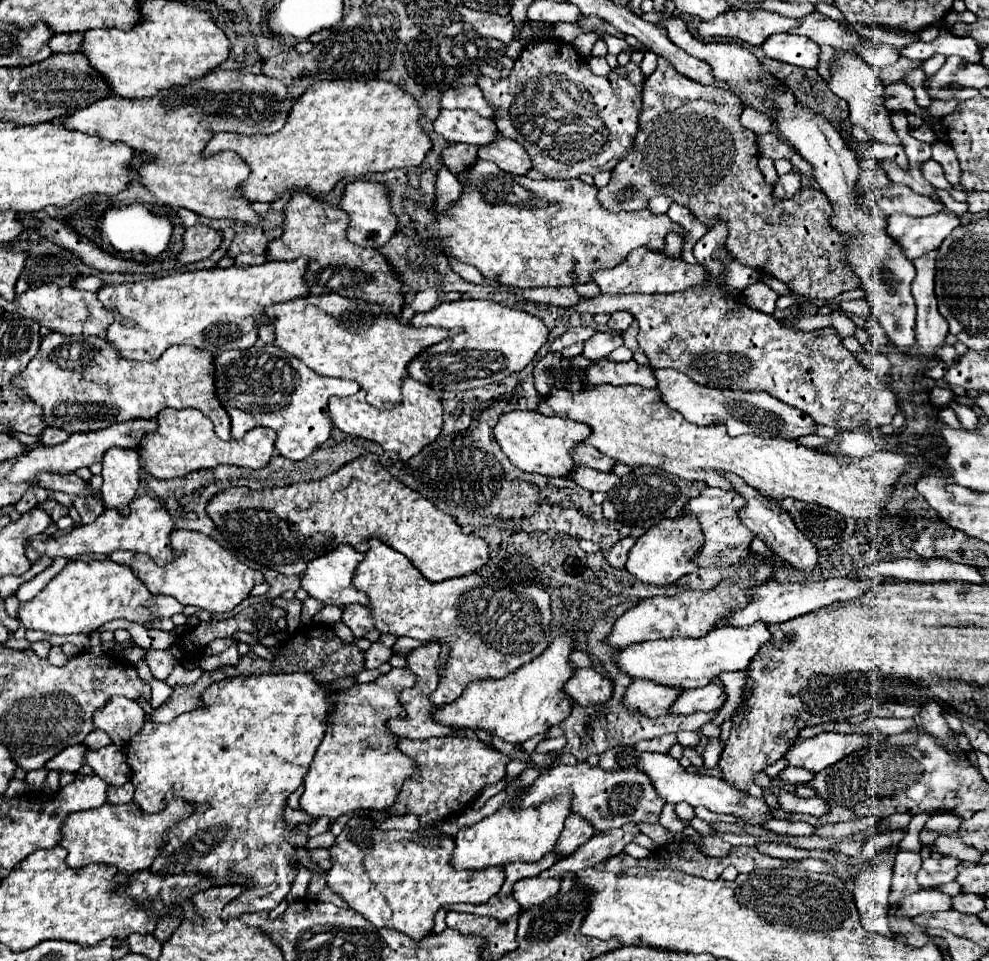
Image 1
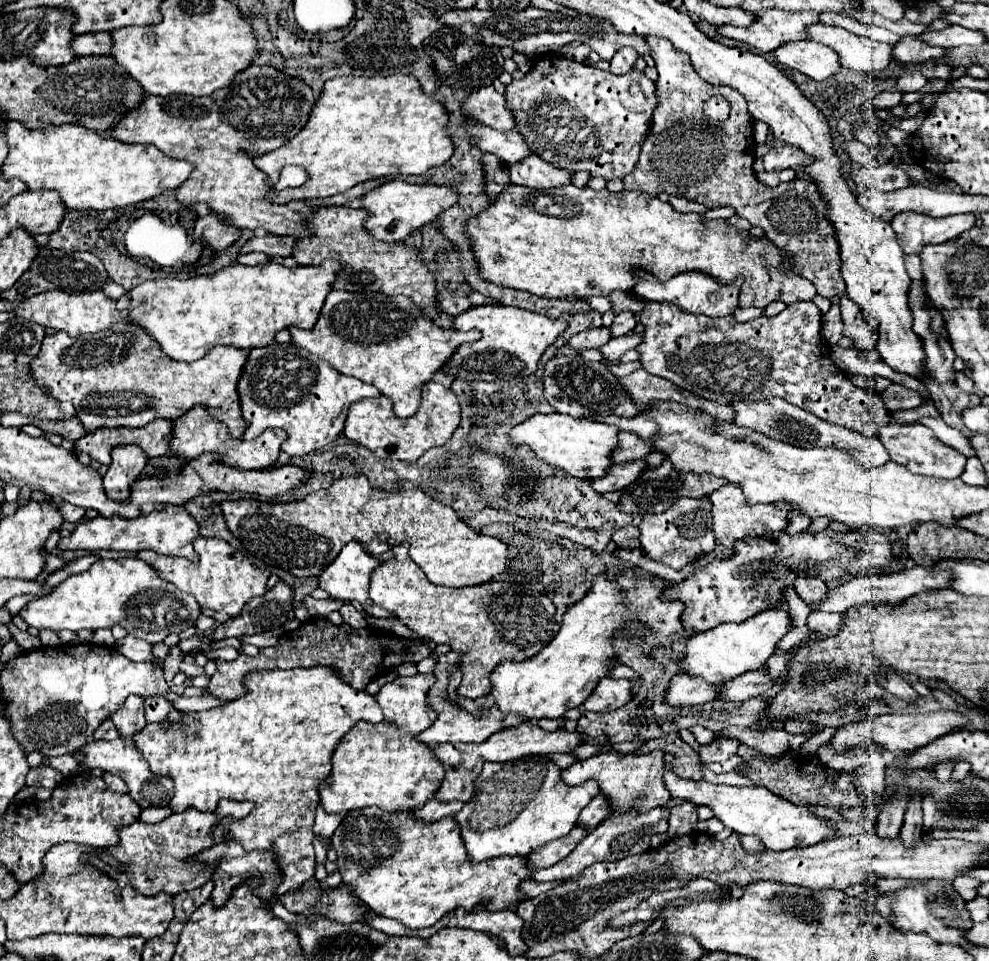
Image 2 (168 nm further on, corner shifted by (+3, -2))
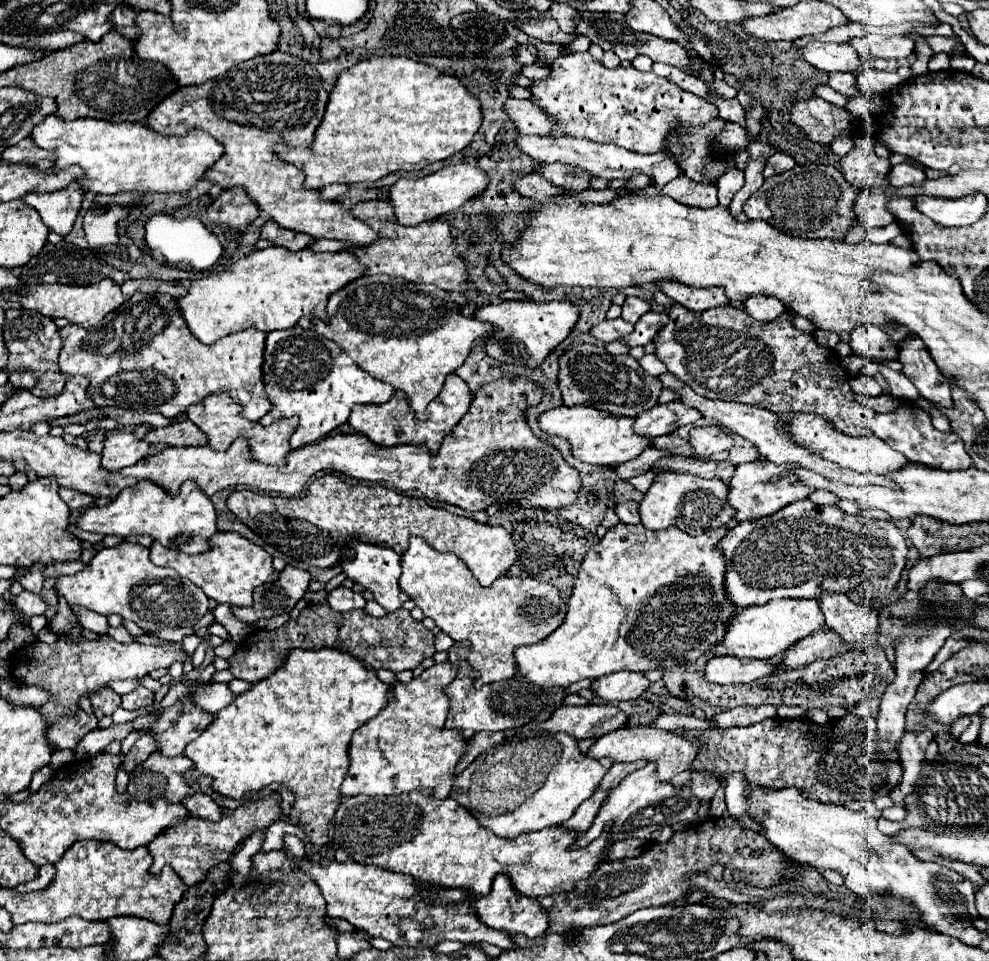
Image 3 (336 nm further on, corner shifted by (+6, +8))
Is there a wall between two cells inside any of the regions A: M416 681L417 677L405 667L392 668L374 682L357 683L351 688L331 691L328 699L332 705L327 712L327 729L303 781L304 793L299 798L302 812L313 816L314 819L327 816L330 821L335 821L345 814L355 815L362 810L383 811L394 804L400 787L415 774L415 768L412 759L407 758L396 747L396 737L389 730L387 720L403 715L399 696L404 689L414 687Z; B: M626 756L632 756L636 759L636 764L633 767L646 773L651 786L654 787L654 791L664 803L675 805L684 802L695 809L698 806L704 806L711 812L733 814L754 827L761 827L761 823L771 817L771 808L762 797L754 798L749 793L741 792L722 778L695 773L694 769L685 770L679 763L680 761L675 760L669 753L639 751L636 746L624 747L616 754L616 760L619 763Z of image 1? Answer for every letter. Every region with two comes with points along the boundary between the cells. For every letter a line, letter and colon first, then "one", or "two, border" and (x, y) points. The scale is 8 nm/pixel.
A: one
B: one

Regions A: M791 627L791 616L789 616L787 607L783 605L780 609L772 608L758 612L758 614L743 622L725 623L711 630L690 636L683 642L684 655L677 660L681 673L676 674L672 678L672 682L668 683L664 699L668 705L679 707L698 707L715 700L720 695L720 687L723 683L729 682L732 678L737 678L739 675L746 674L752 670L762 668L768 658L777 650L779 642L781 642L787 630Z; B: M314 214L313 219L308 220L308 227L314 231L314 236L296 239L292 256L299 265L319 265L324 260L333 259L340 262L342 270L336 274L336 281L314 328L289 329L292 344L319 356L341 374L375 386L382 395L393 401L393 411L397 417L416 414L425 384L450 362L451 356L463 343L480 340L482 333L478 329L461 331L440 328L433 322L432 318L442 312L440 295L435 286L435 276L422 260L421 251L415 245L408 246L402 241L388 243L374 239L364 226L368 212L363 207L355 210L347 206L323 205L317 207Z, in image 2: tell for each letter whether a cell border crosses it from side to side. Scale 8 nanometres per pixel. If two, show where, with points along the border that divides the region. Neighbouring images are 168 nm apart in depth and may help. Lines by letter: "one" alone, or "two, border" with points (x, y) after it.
A: two, border (681, 672), (688, 672), (693, 676), (701, 676), (709, 684), (718, 684), (720, 686)
B: two, border (332, 289), (369, 290), (385, 294), (401, 293), (409, 297), (427, 315), (432, 317)

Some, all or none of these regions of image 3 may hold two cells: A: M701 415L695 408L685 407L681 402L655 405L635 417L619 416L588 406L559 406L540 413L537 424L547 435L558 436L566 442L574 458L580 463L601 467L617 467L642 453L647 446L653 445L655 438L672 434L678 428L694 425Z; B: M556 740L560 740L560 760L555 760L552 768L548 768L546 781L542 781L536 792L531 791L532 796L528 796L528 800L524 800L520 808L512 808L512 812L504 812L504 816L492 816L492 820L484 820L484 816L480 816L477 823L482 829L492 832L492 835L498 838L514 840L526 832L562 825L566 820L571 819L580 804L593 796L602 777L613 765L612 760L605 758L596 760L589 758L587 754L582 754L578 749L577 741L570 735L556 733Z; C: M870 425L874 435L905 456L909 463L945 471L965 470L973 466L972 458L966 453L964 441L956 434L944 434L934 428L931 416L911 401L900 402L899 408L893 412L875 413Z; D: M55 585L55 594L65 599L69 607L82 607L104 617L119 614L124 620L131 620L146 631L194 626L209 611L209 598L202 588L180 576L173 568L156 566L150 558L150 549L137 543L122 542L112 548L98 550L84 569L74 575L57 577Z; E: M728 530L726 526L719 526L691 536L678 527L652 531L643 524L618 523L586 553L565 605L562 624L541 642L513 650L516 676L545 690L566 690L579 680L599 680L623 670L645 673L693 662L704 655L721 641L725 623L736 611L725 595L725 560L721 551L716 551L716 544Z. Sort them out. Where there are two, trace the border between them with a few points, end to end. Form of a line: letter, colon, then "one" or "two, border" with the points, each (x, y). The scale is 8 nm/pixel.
A: two, border (633, 417), (632, 430), (637, 435), (652, 441)
B: one
C: one
D: one
E: one

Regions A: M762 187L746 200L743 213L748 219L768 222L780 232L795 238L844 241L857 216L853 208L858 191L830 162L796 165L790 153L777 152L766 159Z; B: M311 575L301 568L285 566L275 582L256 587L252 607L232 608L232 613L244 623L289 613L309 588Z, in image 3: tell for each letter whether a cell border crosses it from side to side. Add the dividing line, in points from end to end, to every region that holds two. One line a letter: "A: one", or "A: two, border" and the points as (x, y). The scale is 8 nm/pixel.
A: two, border (797, 165), (781, 171), (765, 178)
B: one

